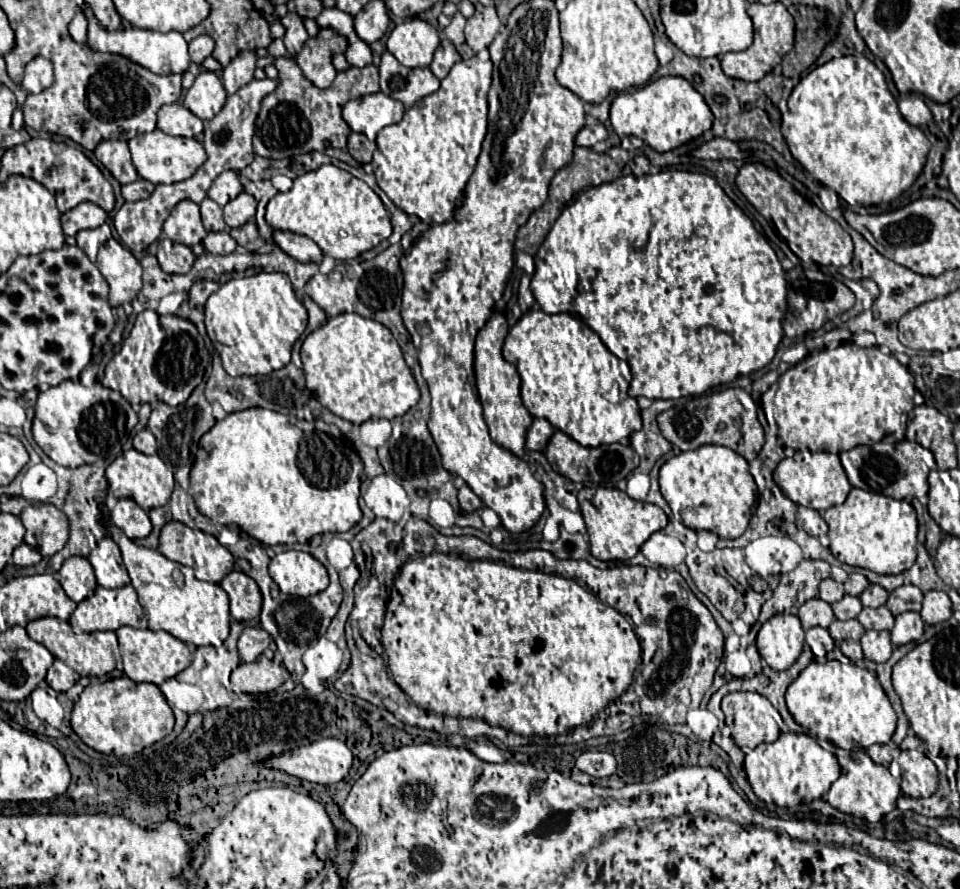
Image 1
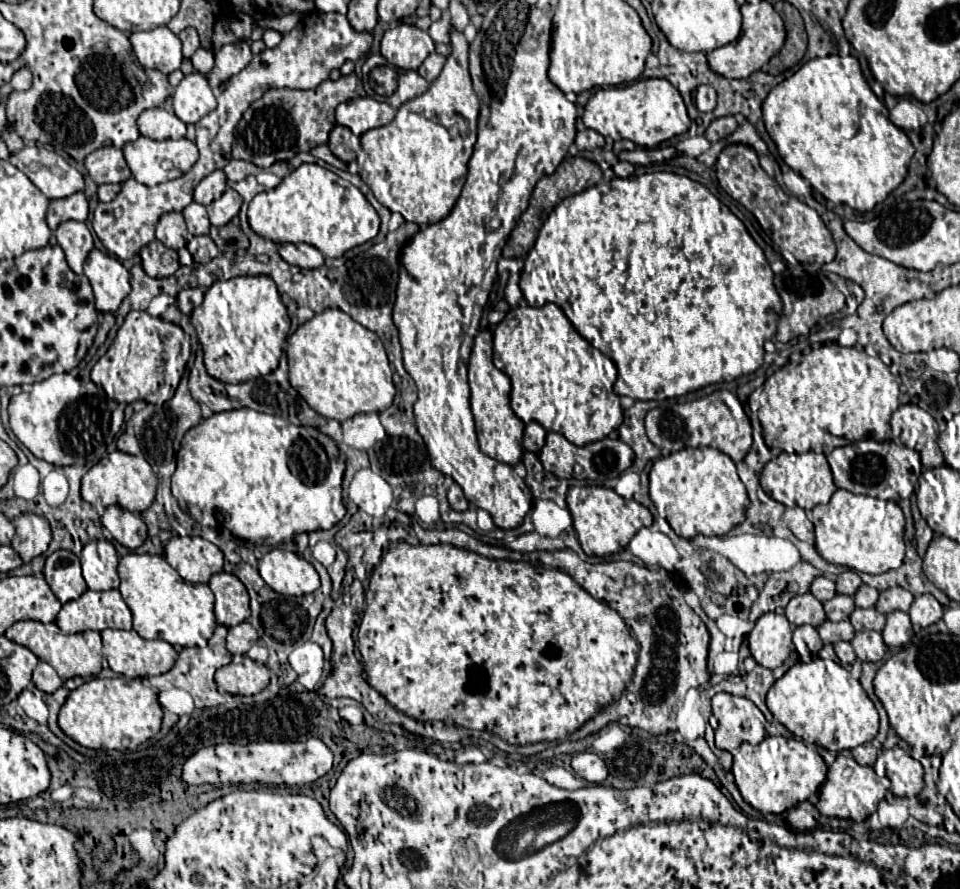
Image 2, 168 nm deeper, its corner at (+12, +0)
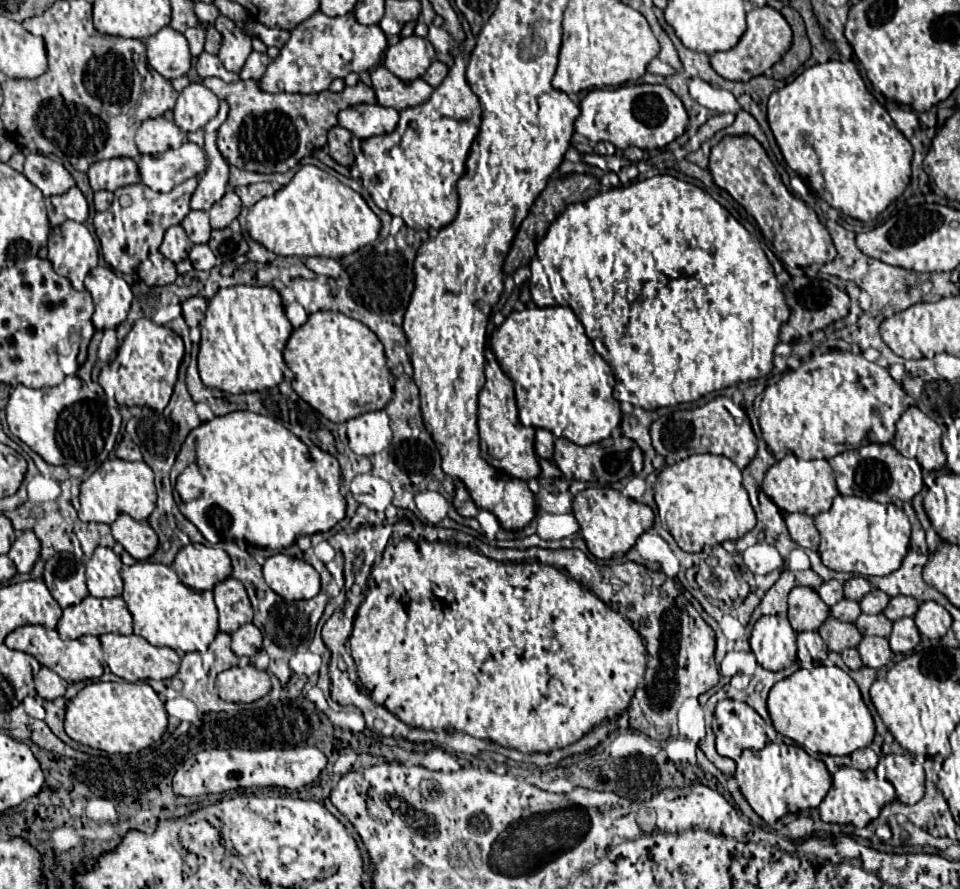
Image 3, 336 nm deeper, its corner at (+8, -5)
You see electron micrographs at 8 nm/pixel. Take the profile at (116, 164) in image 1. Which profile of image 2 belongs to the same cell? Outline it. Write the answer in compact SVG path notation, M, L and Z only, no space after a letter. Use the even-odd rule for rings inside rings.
M105 146L91 152L85 158L85 168L97 184L107 184L107 182L121 184L131 178L131 170L123 160L123 152L121 148L115 146Z

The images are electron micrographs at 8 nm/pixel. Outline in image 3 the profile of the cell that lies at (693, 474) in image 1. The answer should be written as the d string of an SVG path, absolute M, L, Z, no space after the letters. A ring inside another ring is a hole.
M691 455L665 467L657 475L655 503L675 543L687 553L699 553L705 545L737 541L755 527L755 511L741 483L741 471L723 455Z

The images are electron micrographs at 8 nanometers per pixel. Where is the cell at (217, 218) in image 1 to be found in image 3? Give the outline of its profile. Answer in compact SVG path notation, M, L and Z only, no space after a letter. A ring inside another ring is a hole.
M191 211L181 227L187 231L187 237L193 243L207 243L209 241L209 233L211 233L211 225L209 225L209 215L205 211Z

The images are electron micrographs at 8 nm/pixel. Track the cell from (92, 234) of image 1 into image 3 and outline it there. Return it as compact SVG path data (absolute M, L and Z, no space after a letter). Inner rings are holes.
M65 221L49 231L47 259L53 269L67 277L75 291L83 291L85 275L99 262L99 250L93 235L83 223Z

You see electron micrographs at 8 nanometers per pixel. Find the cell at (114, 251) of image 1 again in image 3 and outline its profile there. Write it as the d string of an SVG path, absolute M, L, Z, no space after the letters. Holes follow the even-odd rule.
M95 267L85 277L85 289L95 303L93 325L97 329L115 329L127 319L131 307L131 287L113 273L111 267Z

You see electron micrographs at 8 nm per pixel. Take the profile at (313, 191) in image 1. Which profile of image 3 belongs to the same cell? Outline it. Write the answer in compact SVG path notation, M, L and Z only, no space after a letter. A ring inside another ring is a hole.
M303 165L289 185L257 201L247 215L247 233L267 251L283 257L335 257L341 259L379 235L381 221L365 199L333 175L315 165Z

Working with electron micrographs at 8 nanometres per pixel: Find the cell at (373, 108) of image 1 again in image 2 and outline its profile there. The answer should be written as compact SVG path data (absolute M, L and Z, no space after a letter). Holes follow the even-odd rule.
M369 96L343 102L335 110L337 124L347 126L355 136L365 134L371 128L385 126L393 120L395 110L389 104L381 104Z

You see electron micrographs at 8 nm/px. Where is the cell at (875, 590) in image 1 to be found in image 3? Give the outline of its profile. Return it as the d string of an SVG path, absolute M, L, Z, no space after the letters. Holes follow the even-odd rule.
M871 589L871 591L859 601L863 613L881 613L881 611L887 607L887 603L889 603L889 595L883 593L883 591L879 591L879 589Z

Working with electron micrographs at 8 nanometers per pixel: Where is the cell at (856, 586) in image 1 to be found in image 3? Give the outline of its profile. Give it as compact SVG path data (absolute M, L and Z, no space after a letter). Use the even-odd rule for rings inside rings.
M853 577L845 583L845 597L853 601L861 601L871 591L871 583L867 577Z

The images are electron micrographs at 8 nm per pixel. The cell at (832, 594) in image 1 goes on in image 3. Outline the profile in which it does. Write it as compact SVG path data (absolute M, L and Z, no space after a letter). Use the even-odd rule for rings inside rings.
M831 579L831 581L825 581L825 583L817 589L817 593L819 593L819 597L821 597L829 607L833 607L837 601L843 599L843 585L841 585L839 581Z

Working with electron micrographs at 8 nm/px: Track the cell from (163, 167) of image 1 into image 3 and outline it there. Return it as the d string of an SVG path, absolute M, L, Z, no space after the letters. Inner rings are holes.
M185 141L179 149L171 149L159 155L141 155L137 161L141 181L153 191L167 193L187 179L199 177L207 171L205 151Z

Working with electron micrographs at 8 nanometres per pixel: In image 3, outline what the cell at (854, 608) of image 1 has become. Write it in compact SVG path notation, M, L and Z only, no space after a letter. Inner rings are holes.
M841 599L839 603L835 603L835 605L831 607L831 615L837 617L839 621L849 621L849 623L853 623L853 621L861 615L861 609L859 609L859 603L857 603L857 601Z

